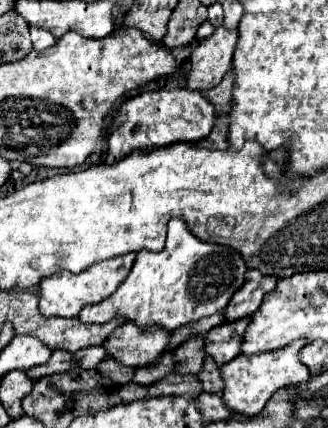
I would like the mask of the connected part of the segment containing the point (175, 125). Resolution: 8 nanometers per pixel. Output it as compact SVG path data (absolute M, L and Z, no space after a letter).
M157 88L141 92L123 102L117 110L111 130L107 132L107 150L103 160L107 164L119 162L135 150L151 150L175 142L199 142L207 138L215 126L215 108L201 90L191 88Z

